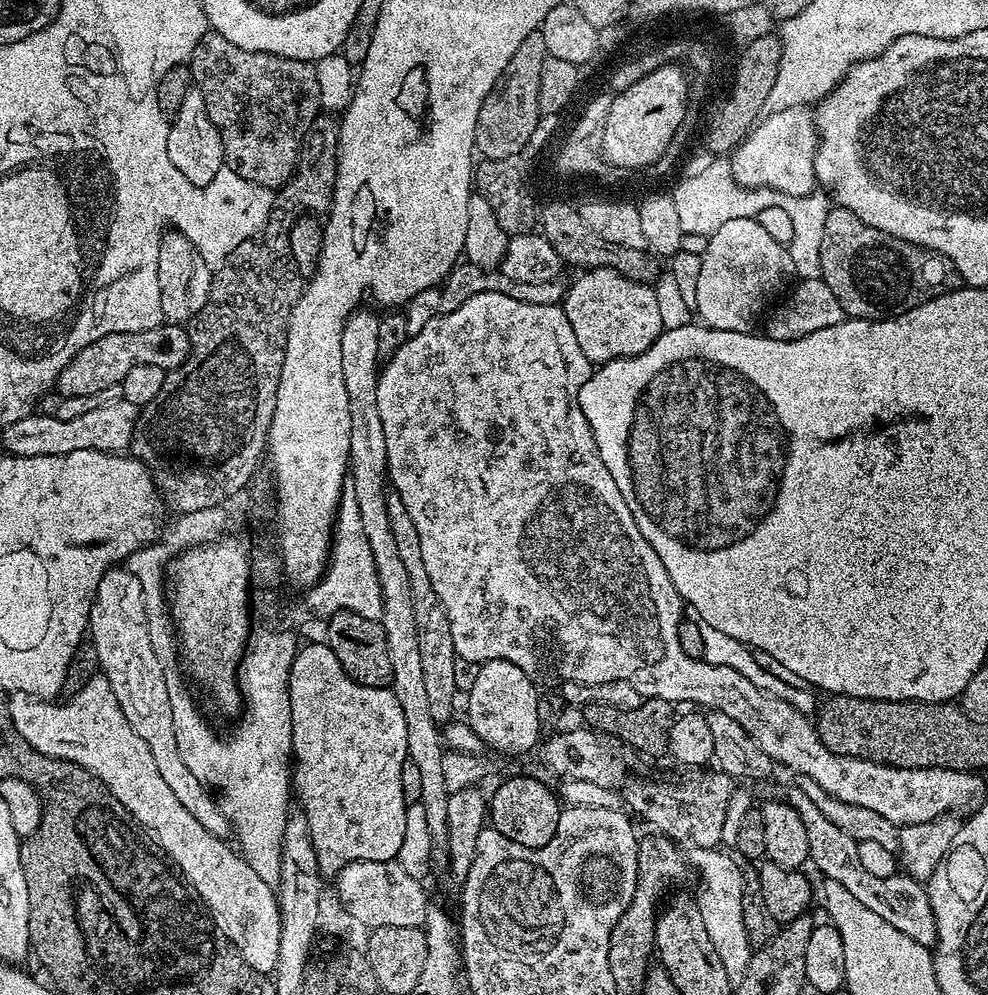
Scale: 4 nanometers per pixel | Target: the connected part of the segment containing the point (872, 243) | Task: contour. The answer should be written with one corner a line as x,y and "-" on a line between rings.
832,206
829,210
829,214
826,216
826,226
823,227
822,235
821,274
819,279
824,280
826,286
830,286
830,290
834,290
834,298
838,298
845,317
855,318
857,320
888,320
892,316
897,316
898,310
900,310
900,314
904,314
904,306
908,306
908,310
910,310
910,302
912,302
912,300
906,302
906,294
908,294
908,292
906,292
906,286
914,286
914,284
908,284
910,280
920,280
920,282
922,282
924,276
926,276
926,280
930,282
930,284
928,284
928,286
930,286
930,292
936,290
936,288
940,288
943,292
946,292
946,286
951,286
953,289
954,282
962,282
960,276
954,276
954,269
956,269
954,262
950,262
950,258
946,254
938,254
934,250
923,248
917,244
911,244
902,238
894,238
882,230
874,230
874,226
866,226
866,222
862,222
862,218
858,218
858,214
850,214
850,210

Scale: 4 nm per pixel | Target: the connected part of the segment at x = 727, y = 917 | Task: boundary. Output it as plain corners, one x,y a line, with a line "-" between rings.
719,847
691,849
691,867
693,864
700,871
700,893
695,893
694,899
698,910
702,910
702,922
710,933
710,942
714,942
714,951
718,958
722,958
722,966
726,966
726,974
730,978
738,978
746,974
746,966
750,966
754,951
746,938
746,925
742,922
742,894
746,881
736,865
737,857
731,851
720,851

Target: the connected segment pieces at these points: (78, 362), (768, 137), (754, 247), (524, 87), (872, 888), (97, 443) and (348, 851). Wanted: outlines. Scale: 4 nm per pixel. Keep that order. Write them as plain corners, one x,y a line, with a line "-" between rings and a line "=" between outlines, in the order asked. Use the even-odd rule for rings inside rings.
162,325
150,330
138,330
137,332
111,332
98,342
90,342
62,370
60,377
56,379
54,388
61,397
85,396
86,394
98,394
98,390
106,390
106,386
123,384
126,374
134,370
134,366
163,366
179,363
187,351
187,340
183,332
176,328
164,329
=
811,107
787,108
781,112
765,115
757,123
756,127
748,133
743,142
737,145
735,151
731,153
732,179
744,189
774,190
780,191
782,194
805,198
811,197
814,189
817,187
816,171
814,170
817,143
816,118
=
737,218
708,237
708,245
701,256
695,315
714,330
752,332
752,323
769,311
770,305
793,283
795,276
787,247
774,242
756,219
=
539,30
526,34
514,58
498,78
498,82
486,94
482,110
478,110
478,122
474,130
475,151
485,160
512,160
523,153
530,134
538,126
540,107
538,106
538,86
542,86
542,62
549,56
546,50
546,38
=
792,785
784,794
784,800
802,818
807,834
809,861
825,879
841,883
858,902
862,903
862,906
869,907
874,914
885,919
890,926
906,934
912,941
927,948
935,945
937,923
934,921
927,887
921,881
904,872
890,876
869,873
860,861
858,842
828,820
799,785
=
124,399
115,400
106,406
97,406
87,414
78,414
78,418
63,420
54,414
33,414
2,430
3,451
13,456
57,456
71,454
74,450
98,450
120,454
132,447
137,415
137,405
=
327,642
308,644
297,651
289,671
290,708
293,711
293,748
294,761
294,796
300,799
299,811
304,813
309,823
309,834
313,840
313,848
317,854
318,866
325,877
335,877
350,862
355,860
396,860
398,850
402,850
402,837
406,834
406,810
408,805
402,798
402,766
408,759
406,746
406,717
402,715
402,706
398,706
398,698
391,688
375,688
362,686
352,680
342,670
338,658
334,658
334,650
330,650

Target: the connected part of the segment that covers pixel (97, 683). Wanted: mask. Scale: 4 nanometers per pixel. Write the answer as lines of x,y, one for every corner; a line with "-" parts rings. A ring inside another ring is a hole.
92,676
90,682
86,682
86,686
78,690
78,694
63,702
65,704
56,704
60,702
14,692
8,696
8,709
18,734
31,748
59,760
74,762
86,769
91,776
97,776
108,787
110,794
118,798
122,806
126,806
136,823
156,841
158,847
168,855
169,861
175,864
192,889
200,895
200,901
212,917
212,923
237,948
244,961
259,972
275,973
280,938
280,906
273,885
262,882
262,878
258,878
258,874
250,870
239,851
231,843
227,844
227,839
210,834
210,830
206,830
206,826
202,826
194,818
194,814
190,814
190,810
186,810
186,806
178,802
158,771
154,757
150,755
150,746
146,746
146,742
142,742
142,738
134,734
130,722
126,722
126,714
122,714
122,706
118,706
118,698
114,698
114,690
105,676

